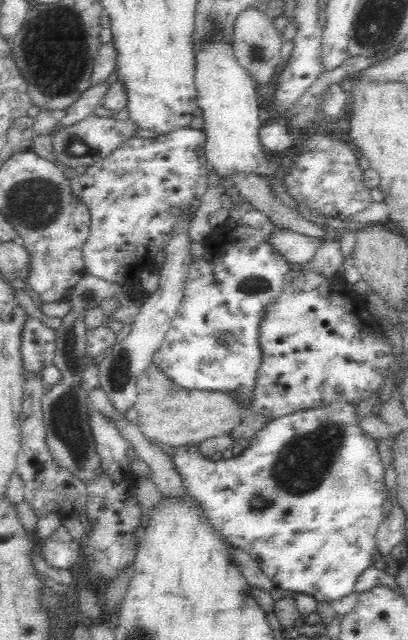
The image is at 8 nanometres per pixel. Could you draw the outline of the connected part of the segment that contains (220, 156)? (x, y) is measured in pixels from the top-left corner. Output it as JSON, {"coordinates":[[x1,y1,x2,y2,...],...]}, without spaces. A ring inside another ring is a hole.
{"coordinates":[[222,41,207,42,195,51,193,82,197,90,197,110,204,118,206,162,214,168,219,178,221,178,225,199,228,198,227,186,231,185,231,182,226,180,227,173,231,171,249,171,261,176,261,174,270,171,270,165,267,165,267,156,270,153,263,148,259,140,260,102,257,101,258,95,257,91,255,92,255,85,251,82,247,73,234,57,233,45,231,44,225,44]]}

